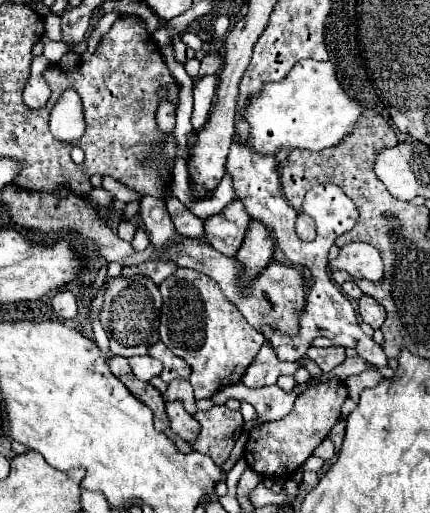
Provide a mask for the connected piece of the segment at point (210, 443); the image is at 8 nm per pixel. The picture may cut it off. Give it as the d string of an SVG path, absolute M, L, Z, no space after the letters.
M213 405L209 411L193 415L201 423L201 433L193 441L193 449L207 453L217 465L223 465L233 451L233 445L243 431L243 417L225 405Z

